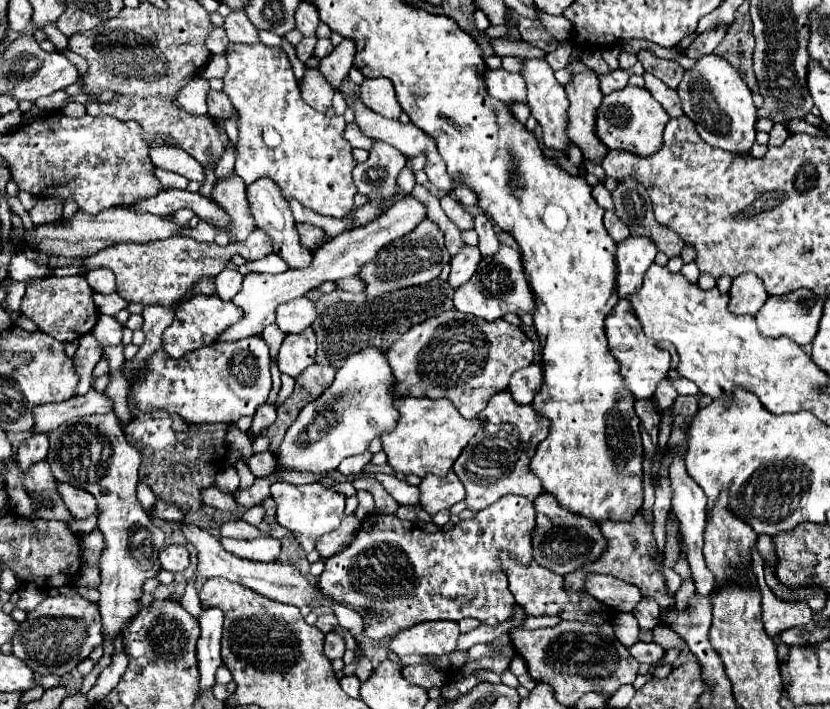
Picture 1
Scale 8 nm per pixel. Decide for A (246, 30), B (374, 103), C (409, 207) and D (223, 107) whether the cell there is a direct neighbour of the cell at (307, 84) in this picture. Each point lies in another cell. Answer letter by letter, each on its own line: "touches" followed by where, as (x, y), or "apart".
A: apart
B: apart
C: apart
D: apart

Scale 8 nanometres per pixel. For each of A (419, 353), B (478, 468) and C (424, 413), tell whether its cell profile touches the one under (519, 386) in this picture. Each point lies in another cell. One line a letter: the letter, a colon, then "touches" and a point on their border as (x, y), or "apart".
A: touches (515, 371)
B: touches (516, 401)
C: apart

